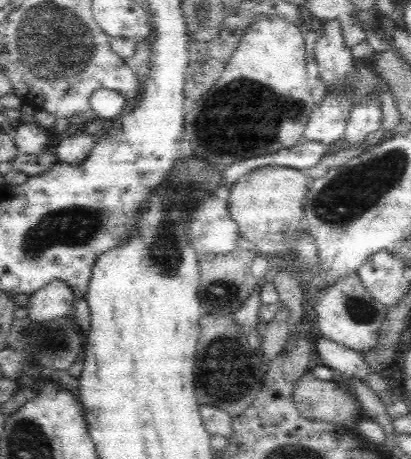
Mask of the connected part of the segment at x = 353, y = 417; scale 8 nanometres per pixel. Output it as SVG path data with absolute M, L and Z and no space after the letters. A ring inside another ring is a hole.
M312 374L300 377L293 400L306 421L350 427L361 417L358 401L349 386L334 380L323 381Z

